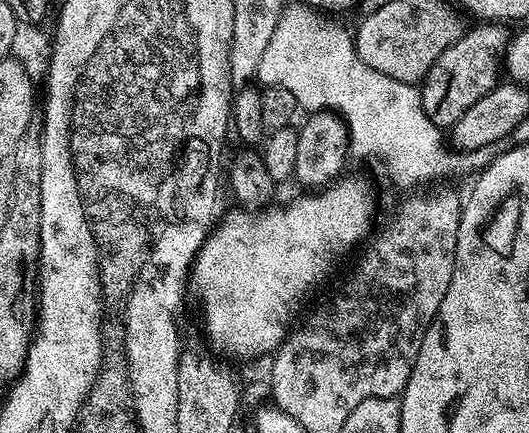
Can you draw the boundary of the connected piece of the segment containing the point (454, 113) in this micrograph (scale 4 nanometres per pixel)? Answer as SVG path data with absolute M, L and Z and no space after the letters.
M483 21L473 26L477 27L470 31L468 28L451 46L443 49L443 53L439 53L420 84L423 113L427 113L436 127L452 129L455 121L459 121L459 117L463 117L463 113L467 113L467 109L479 101L479 97L483 97L499 82L497 71L499 75L511 31L501 21Z

